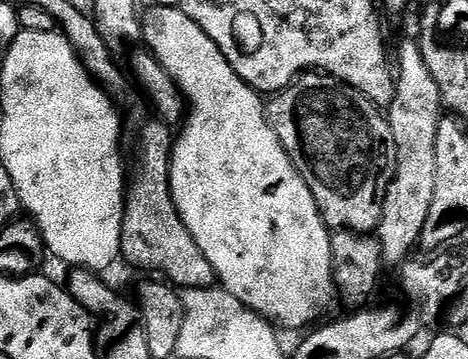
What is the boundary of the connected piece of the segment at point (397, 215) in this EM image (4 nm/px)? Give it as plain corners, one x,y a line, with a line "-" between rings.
416,39
403,41
401,49
395,52
395,79
397,89
389,103
387,119
395,138
397,169
385,195
375,239
381,245
382,261
400,266
410,259
409,251
418,247
427,214
431,212
431,198
435,196
435,134
443,119
443,105

